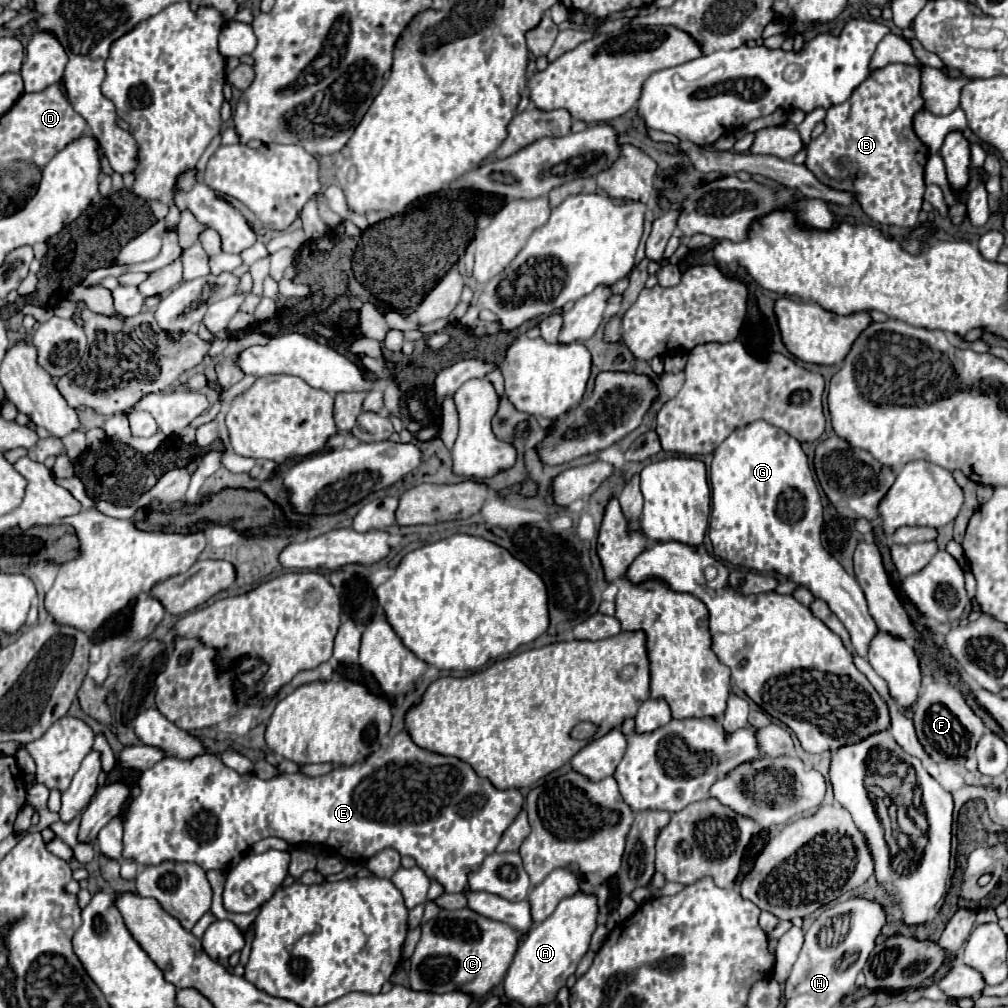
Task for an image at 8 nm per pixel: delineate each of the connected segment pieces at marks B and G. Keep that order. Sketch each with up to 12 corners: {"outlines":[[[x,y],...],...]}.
{"outlines":[[[889,63],[811,139],[805,167],[871,221],[917,223],[921,69]],[[765,421],[713,453],[725,563],[827,603],[867,657],[879,627],[821,545],[799,441]]]}

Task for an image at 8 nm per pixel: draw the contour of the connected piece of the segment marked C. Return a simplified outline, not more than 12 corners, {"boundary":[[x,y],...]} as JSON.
{"boundary":[[471,909],[421,927],[413,991],[481,1001],[517,951],[517,933]]}

